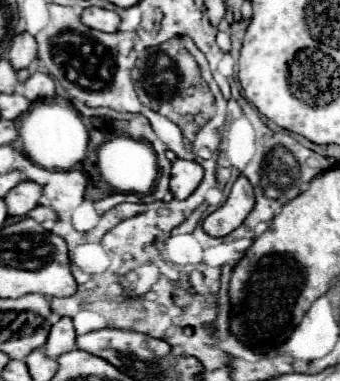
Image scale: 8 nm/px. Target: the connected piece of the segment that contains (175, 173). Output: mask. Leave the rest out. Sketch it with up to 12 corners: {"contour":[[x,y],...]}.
{"contour":[[175,160],[171,170],[171,192],[185,200],[203,178],[203,166]]}

